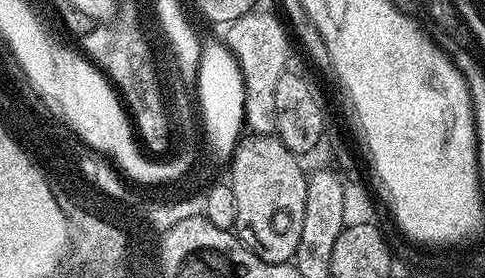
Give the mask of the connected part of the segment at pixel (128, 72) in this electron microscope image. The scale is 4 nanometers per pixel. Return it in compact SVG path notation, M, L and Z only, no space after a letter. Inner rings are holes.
M99 24L83 36L82 53L107 75L111 85L121 95L133 119L138 141L152 155L162 155L163 138L167 138L167 126L163 126L163 110L159 110L159 94L155 94L155 82L151 82L151 62L147 62L147 50L143 50L143 42L139 42L139 34L135 34L131 26L116 25L112 30L107 29L111 28Z

